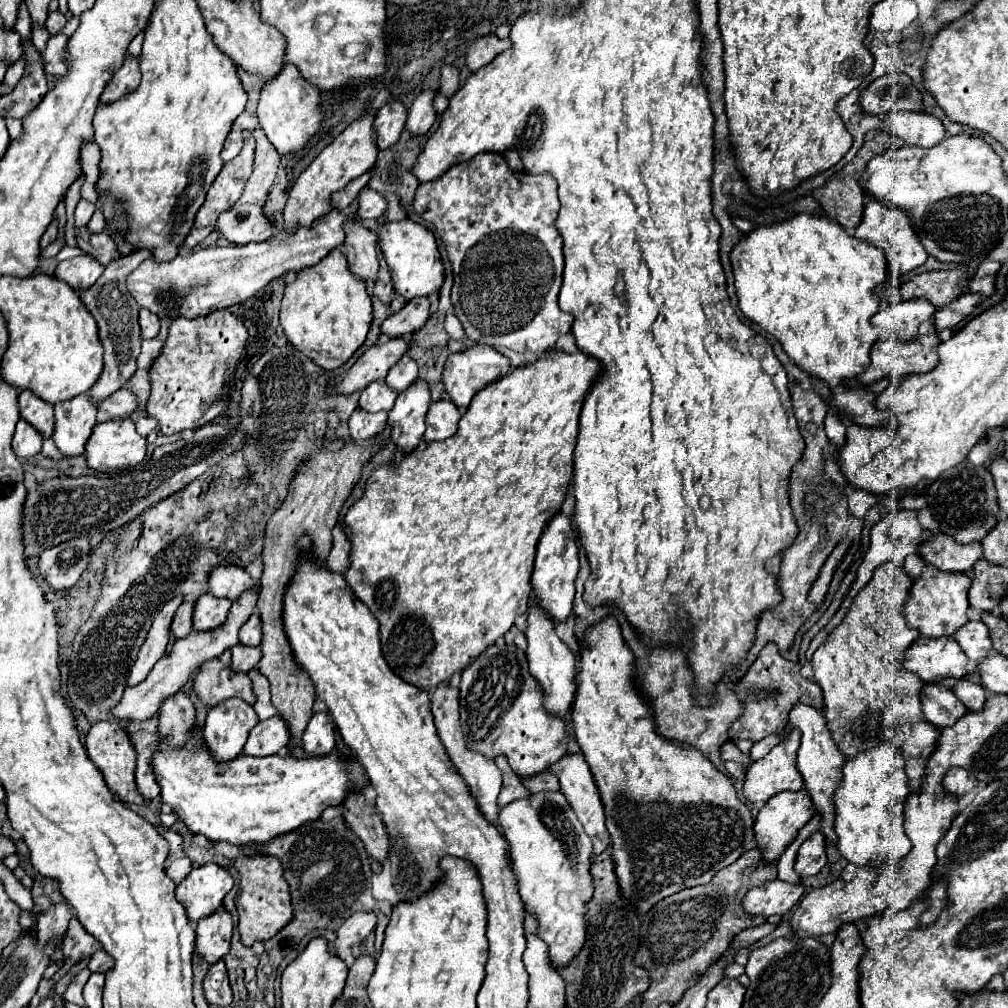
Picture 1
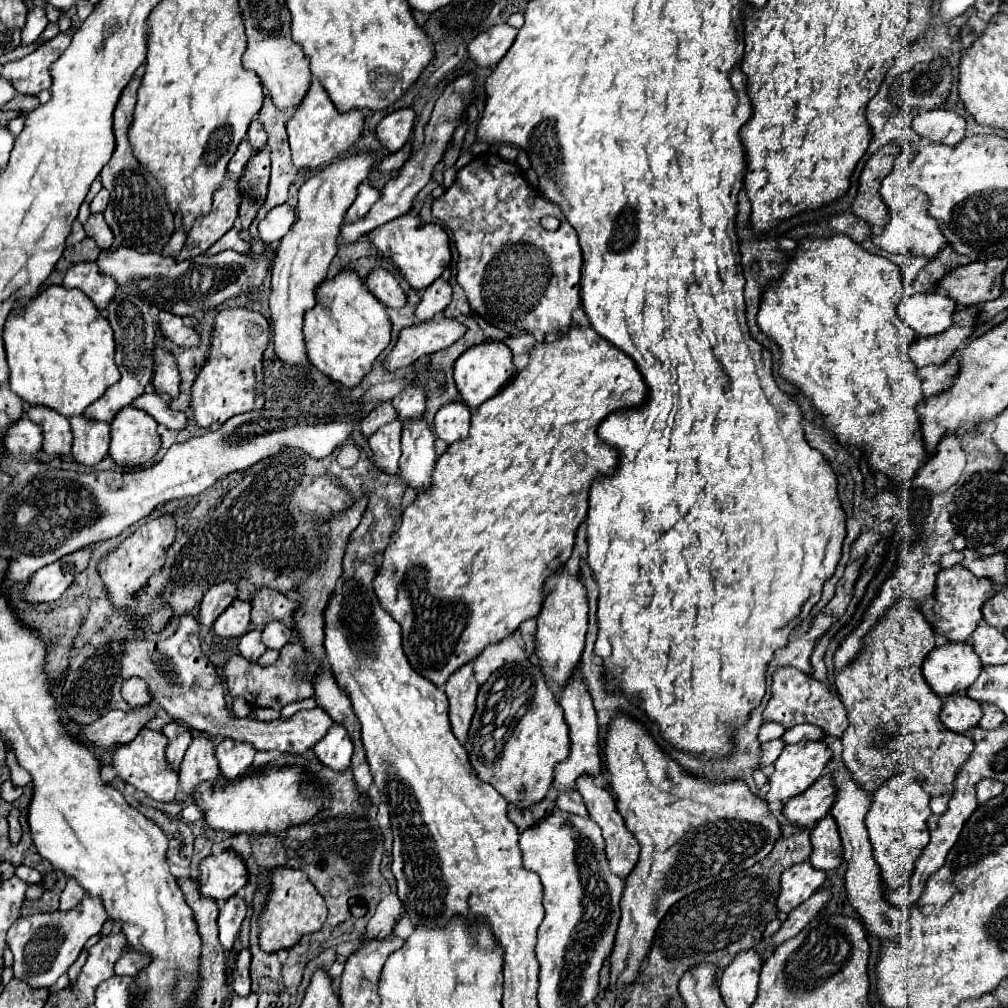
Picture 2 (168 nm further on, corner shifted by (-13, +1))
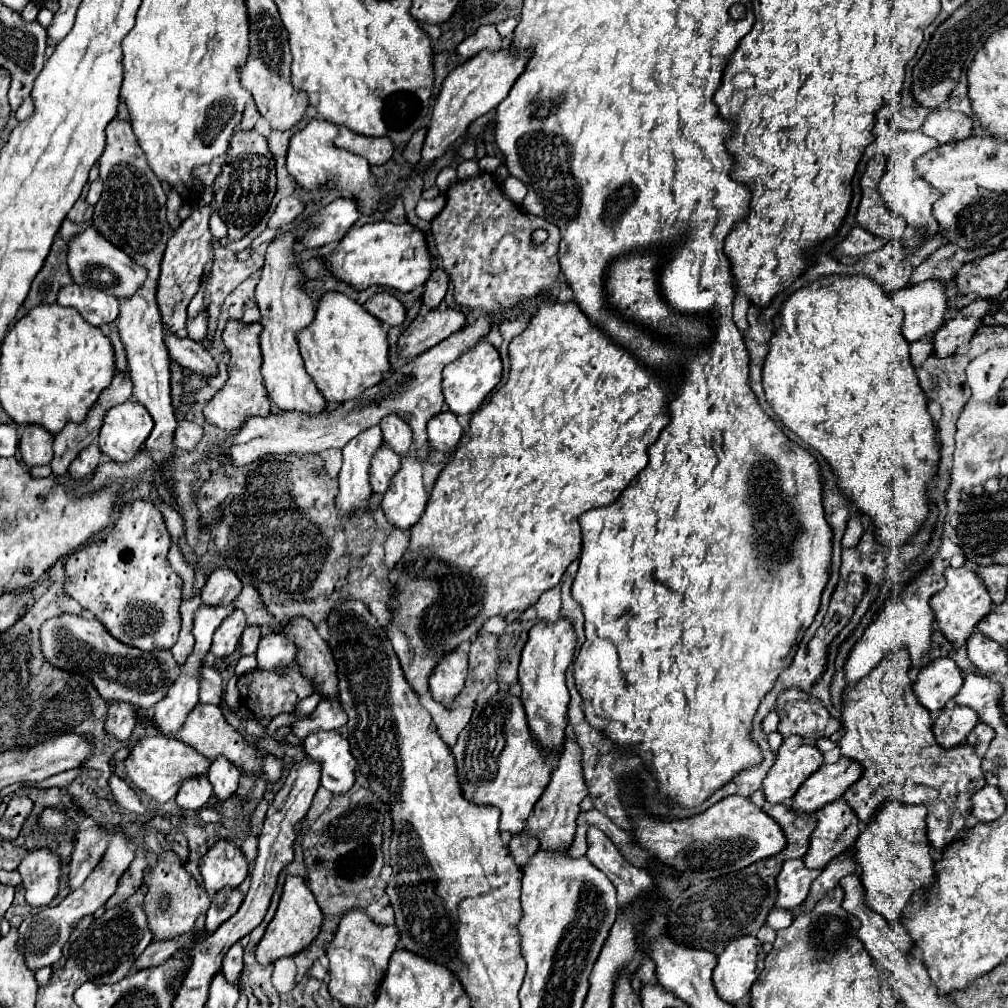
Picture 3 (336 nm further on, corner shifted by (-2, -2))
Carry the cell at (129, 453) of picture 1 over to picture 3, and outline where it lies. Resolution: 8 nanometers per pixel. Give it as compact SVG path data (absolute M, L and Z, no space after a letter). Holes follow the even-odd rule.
M134 400L110 408L100 428L98 446L114 462L128 462L136 456L154 426L150 412Z

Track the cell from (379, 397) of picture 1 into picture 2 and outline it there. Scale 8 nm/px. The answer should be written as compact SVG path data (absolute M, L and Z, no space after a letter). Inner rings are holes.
M387 399L385 403L377 403L377 407L363 419L363 423L361 423L361 433L363 433L365 437L369 437L369 435L373 435L373 433L377 431L377 427L381 427L381 425L393 421L393 419L397 419L397 411L393 411L391 401Z

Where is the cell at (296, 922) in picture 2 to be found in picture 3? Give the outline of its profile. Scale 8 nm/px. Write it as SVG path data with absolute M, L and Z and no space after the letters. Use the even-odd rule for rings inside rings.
M288 876L286 884L284 884L284 894L282 894L278 910L276 910L276 916L268 924L264 938L258 944L258 948L256 948L258 962L260 964L272 964L278 958L294 956L294 954L302 952L318 936L320 924L322 924L322 912L320 912L320 908L316 904L314 894L306 886L306 880L304 878L296 878L296 876Z

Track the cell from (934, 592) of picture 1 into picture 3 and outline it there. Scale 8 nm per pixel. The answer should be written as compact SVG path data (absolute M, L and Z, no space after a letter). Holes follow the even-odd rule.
M962 566L962 568L946 568L944 576L946 576L946 588L932 596L930 606L934 610L938 630L944 632L944 636L952 642L954 648L962 648L966 644L968 636L974 632L976 624L986 614L990 614L990 610L994 608L994 602L992 602L990 594L988 594L988 590L986 590L984 580L972 568L966 568L966 566Z

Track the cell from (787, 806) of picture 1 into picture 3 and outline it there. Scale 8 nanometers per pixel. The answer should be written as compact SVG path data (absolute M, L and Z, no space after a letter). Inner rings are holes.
M840 756L834 764L824 764L816 770L792 798L796 812L816 812L820 806L840 798L862 774L862 766L854 760Z

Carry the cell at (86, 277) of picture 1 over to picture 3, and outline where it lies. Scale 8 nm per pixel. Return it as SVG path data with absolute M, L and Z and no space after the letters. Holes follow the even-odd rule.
M70 284L60 290L58 304L76 308L88 324L94 324L98 328L118 318L118 300L98 288Z

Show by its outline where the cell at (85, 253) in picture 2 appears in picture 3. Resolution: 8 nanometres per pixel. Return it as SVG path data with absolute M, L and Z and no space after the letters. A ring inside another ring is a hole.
M56 236L42 270L32 280L30 294L24 302L24 310L28 312L30 308L40 304L54 304L62 286L68 284L72 284L72 276L66 264L66 242L60 236Z

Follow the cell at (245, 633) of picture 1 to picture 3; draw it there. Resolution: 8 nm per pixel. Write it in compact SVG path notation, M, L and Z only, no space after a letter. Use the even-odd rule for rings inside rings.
M268 634L260 640L256 660L258 668L284 672L288 666L296 664L298 646L286 638L286 634Z

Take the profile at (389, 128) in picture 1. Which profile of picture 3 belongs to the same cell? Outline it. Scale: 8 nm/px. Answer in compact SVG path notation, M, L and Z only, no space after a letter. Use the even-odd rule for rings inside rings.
M338 126L338 138L334 140L334 146L342 146L344 150L350 150L352 154L366 158L372 166L386 164L394 154L394 146L388 138L360 136L348 130L346 126Z

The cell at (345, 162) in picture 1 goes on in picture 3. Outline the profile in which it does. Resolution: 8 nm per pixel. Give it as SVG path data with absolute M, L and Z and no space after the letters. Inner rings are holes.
M284 232L278 236L266 252L266 262L262 268L262 278L256 286L256 300L262 312L264 332L260 336L262 344L262 376L264 386L272 402L284 412L304 412L304 414L320 414L326 408L326 400L316 390L314 380L304 370L304 362L300 358L296 334L304 330L314 320L314 304L302 286L302 272L294 260L296 240L292 232Z

